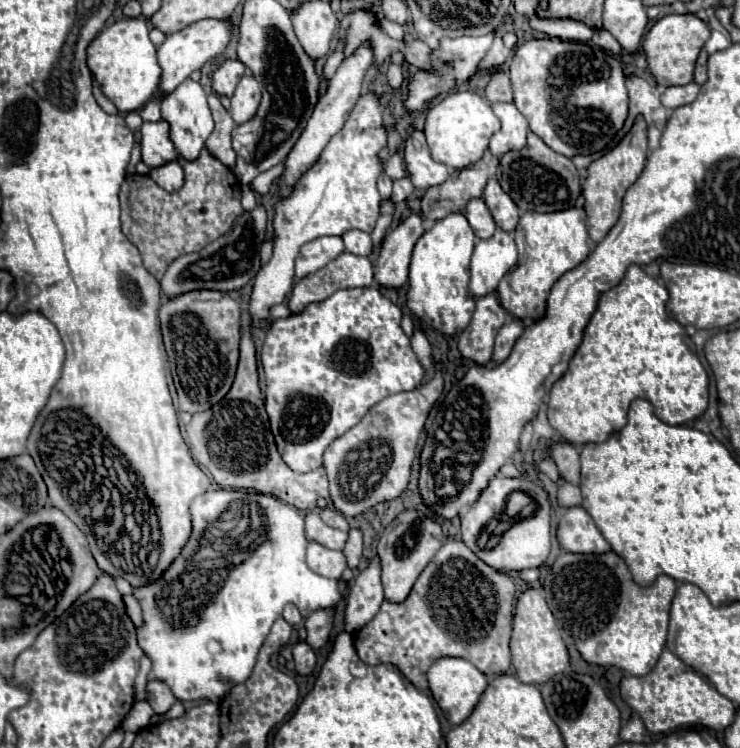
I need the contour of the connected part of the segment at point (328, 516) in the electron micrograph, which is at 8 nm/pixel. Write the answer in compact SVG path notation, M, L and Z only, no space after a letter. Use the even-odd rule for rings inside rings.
M332 507L322 509L322 511L320 511L320 517L322 517L322 521L324 521L326 525L330 525L330 527L336 527L336 529L342 529L342 531L348 531L348 529L350 529L346 517L344 517L342 513L338 513L336 509L332 509Z

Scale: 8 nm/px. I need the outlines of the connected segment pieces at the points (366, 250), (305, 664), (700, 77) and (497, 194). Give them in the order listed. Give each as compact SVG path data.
M352 229L350 233L344 233L342 239L344 239L344 245L346 245L348 253L354 253L354 255L370 255L372 253L370 235L364 233L364 231Z
M300 641L300 643L294 645L292 653L294 653L296 671L298 671L300 675L308 675L308 673L312 673L314 665L316 665L316 655L314 655L312 647L310 647L306 641Z
M702 49L700 57L696 61L696 71L694 71L694 83L698 83L698 85L702 85L706 81L706 59L708 59L708 53Z
M490 179L484 189L484 201L496 221L496 225L504 231L514 231L518 225L518 207L510 199L510 195L500 187L496 179Z

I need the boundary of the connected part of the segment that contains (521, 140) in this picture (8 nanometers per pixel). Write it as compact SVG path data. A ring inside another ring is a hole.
M492 103L492 111L500 119L500 131L490 137L490 151L496 157L502 157L502 153L522 149L528 135L526 117L516 109L514 103Z

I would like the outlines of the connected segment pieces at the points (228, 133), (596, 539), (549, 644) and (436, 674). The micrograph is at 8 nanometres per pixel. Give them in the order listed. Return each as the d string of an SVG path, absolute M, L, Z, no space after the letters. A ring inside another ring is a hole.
M210 93L208 95L208 105L210 105L210 111L212 111L212 117L214 117L214 131L212 135L206 139L206 149L218 157L226 167L234 169L236 165L236 153L230 145L230 137L232 137L232 129L236 127L236 123L232 121L232 117L228 115L228 111L222 107L220 99L216 93Z
M570 507L558 523L558 543L570 553L606 553L608 541L602 537L584 507Z
M526 589L516 601L510 653L512 653L514 673L524 683L542 685L550 677L562 673L568 667L568 651L556 627L556 619L548 609L546 599L536 589Z
M444 657L434 661L426 677L428 677L428 687L432 691L432 697L436 699L438 707L444 711L444 715L452 725L460 725L472 713L474 705L478 703L478 697L484 693L488 685L488 679L482 671L478 671L470 661L458 657Z

